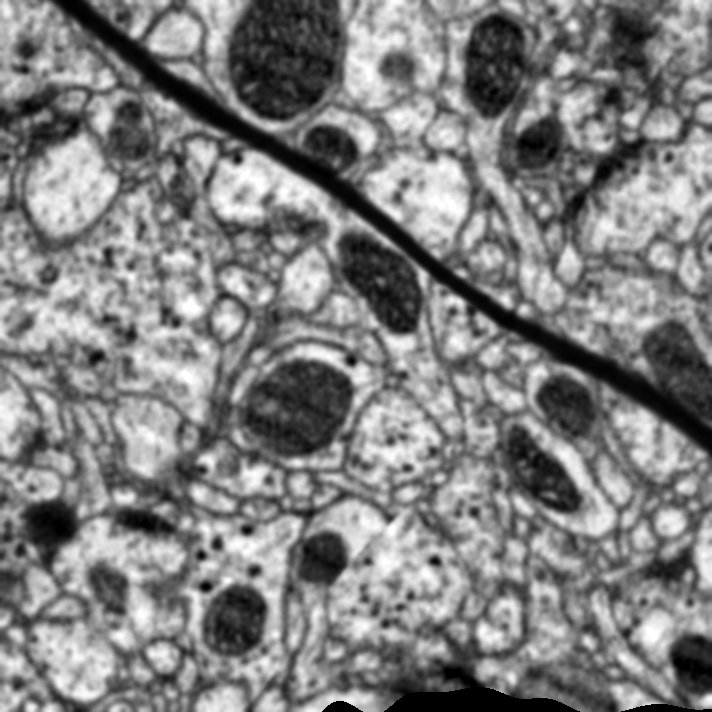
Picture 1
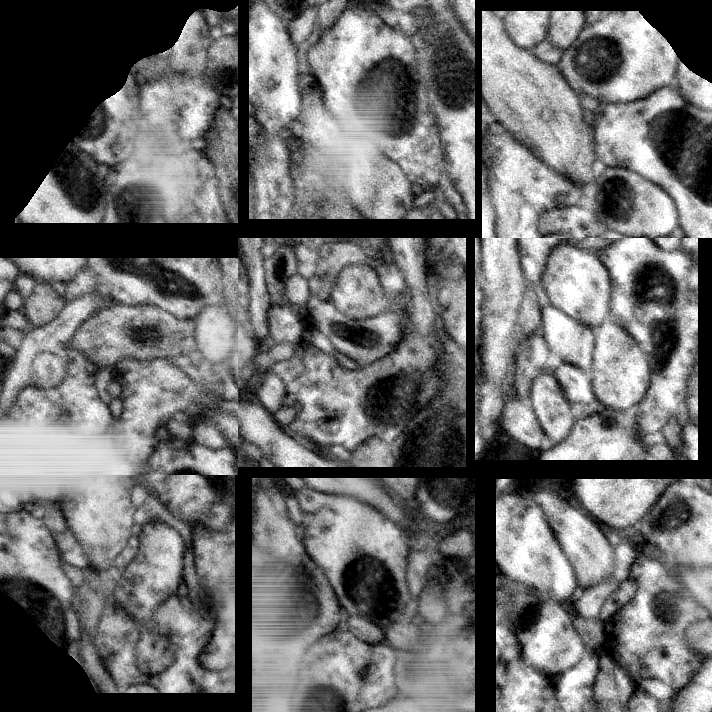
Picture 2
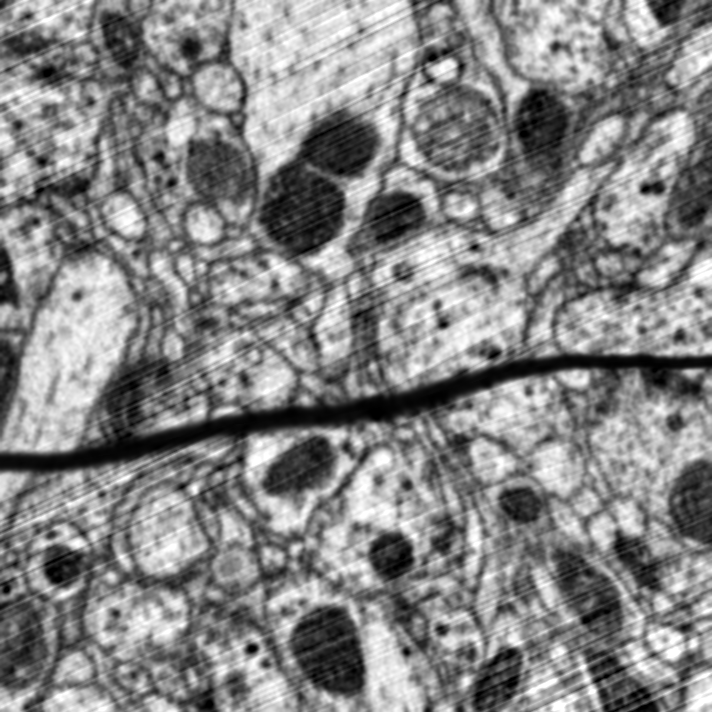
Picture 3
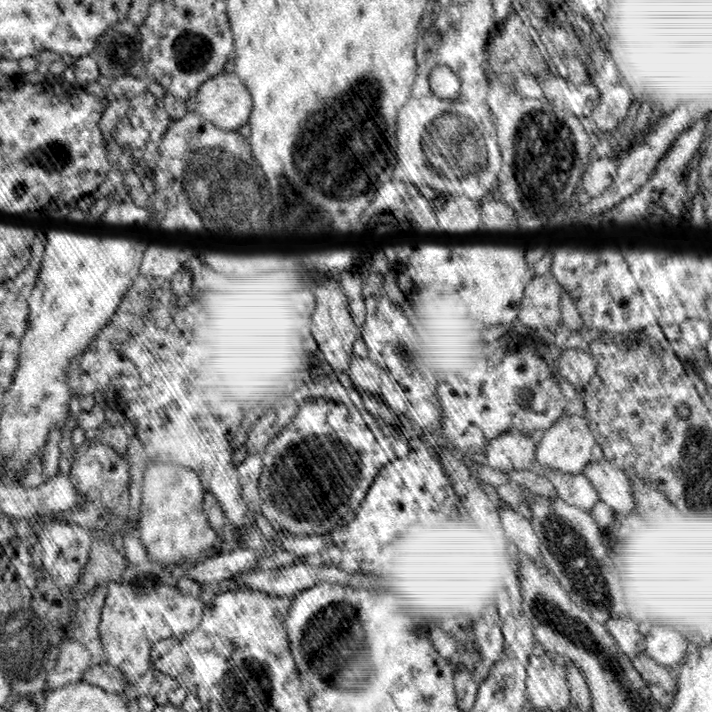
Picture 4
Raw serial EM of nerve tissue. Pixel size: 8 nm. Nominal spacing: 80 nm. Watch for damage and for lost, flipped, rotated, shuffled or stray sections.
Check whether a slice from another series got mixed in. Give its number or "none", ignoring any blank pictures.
2

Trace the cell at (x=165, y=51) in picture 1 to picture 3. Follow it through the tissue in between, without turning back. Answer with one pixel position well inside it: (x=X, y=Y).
(x=218, y=86)

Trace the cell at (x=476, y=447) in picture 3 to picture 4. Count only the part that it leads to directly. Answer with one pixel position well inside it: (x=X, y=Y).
(x=508, y=453)

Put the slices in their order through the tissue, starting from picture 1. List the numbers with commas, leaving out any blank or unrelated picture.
1, 4, 3

